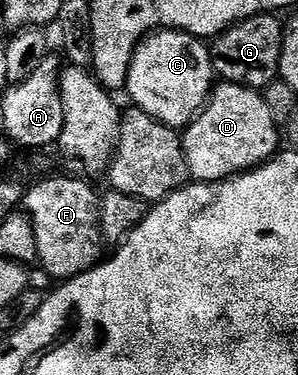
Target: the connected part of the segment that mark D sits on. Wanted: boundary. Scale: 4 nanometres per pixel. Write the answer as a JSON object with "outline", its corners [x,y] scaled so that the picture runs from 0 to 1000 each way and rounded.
{"outline":[[[738,219],[711,240],[695,283],[611,352],[628,464],[658,488],[721,488],[735,477],[768,477],[779,467],[812,467],[819,456],[842,456],[899,432],[940,400],[936,360],[943,371],[940,331],[916,323],[916,301],[903,301],[903,280],[889,280],[872,245],[792,221]]]}

